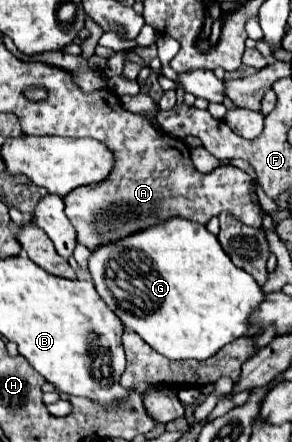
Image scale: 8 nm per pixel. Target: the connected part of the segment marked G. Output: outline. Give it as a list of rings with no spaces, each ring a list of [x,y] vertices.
[[[169,218],[149,232],[137,232],[137,236],[129,236],[129,240],[105,244],[91,254],[89,272],[99,296],[117,314],[123,326],[137,332],[151,348],[171,360],[207,360],[225,344],[259,332],[259,326],[251,324],[249,318],[265,300],[263,290],[251,274],[229,260],[217,236],[203,224]]]

